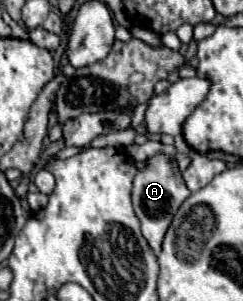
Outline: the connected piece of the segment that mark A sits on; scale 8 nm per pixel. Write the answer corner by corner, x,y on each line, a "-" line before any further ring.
155,155
153,159
147,161
145,169
139,169
135,181
133,181
133,209
137,217
141,219
141,233
159,255
161,243
163,243
163,233
167,233
167,225
171,225
171,217
175,215
175,209
191,195
191,191
185,187
185,181
179,173
179,167
169,161
165,155

